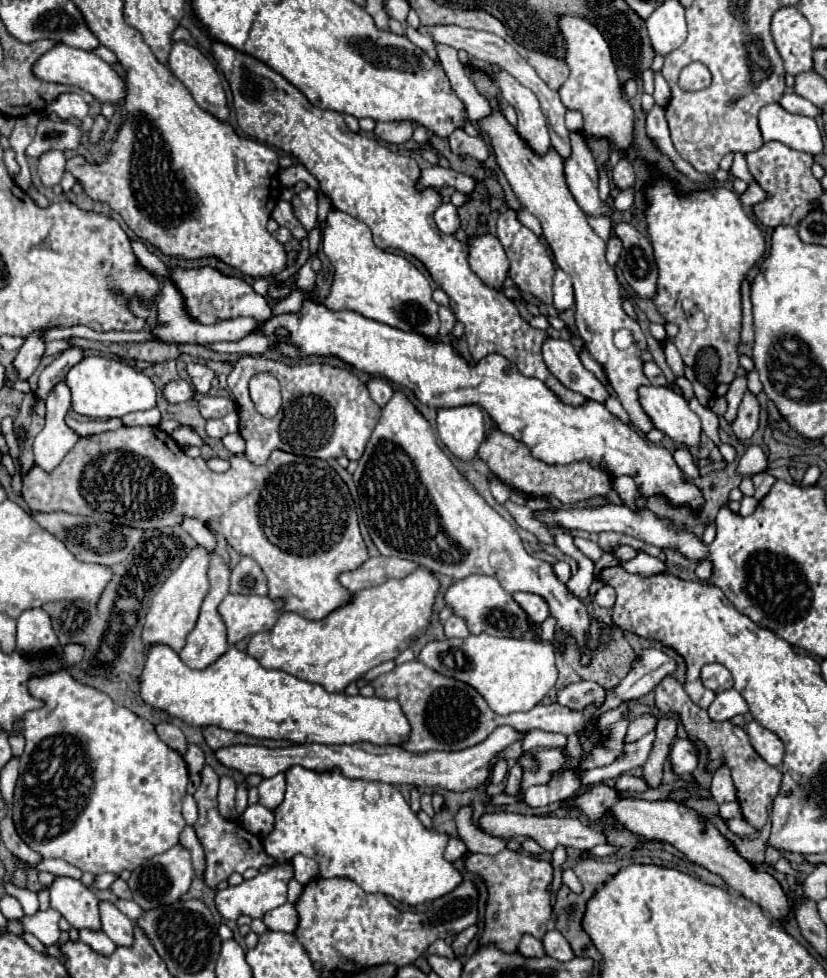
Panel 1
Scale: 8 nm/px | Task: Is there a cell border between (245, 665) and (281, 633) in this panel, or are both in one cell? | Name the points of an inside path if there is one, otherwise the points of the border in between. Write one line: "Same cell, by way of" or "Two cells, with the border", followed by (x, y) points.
Two cells, with the border (244, 648), (264, 668), (282, 670), (282, 672), (292, 674), (292, 676), (296, 676), (300, 680), (319, 684), (326, 692), (334, 693)

